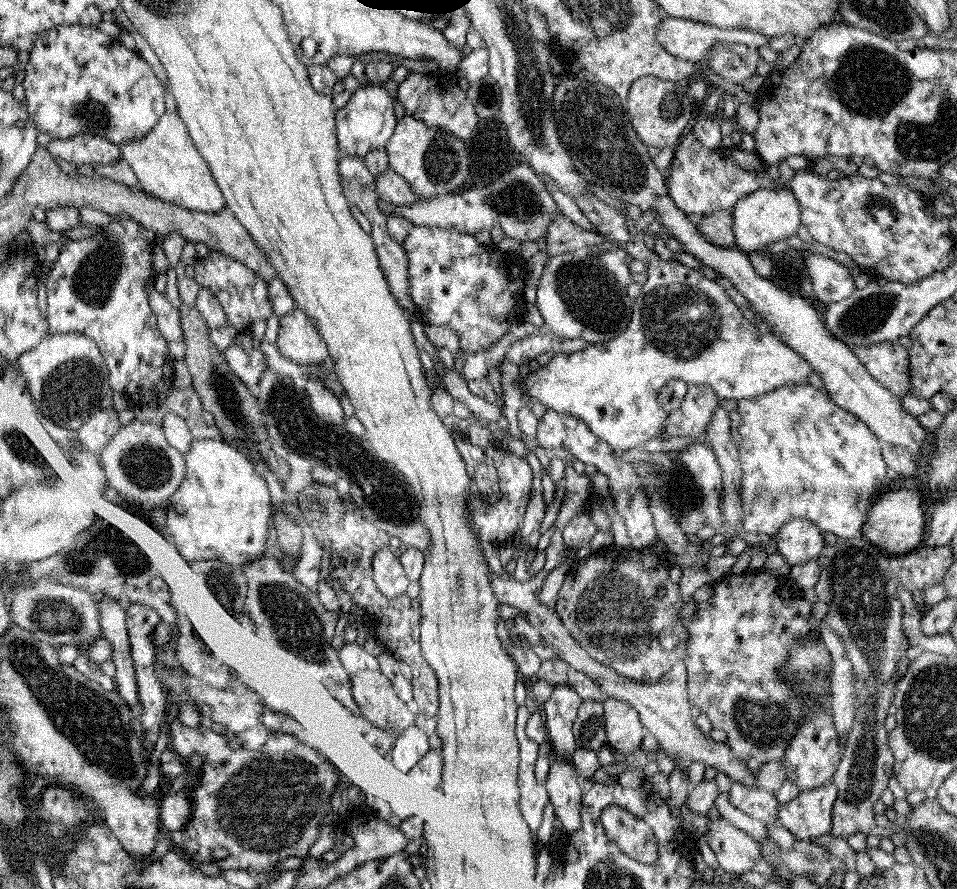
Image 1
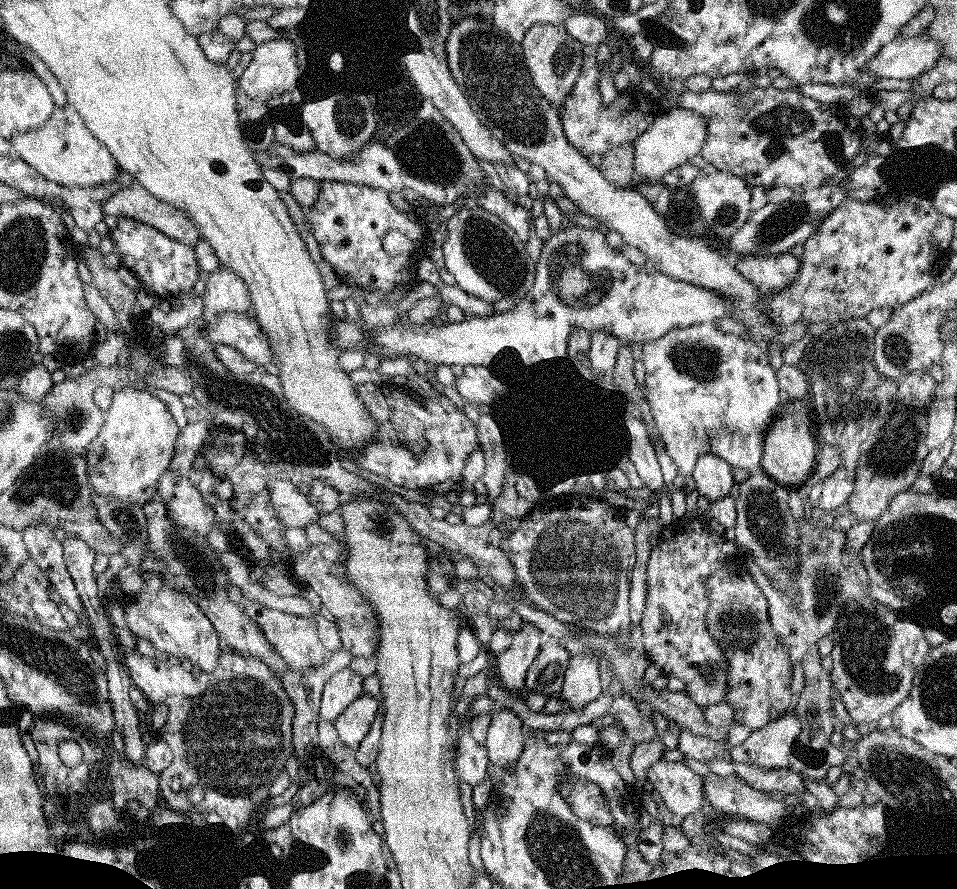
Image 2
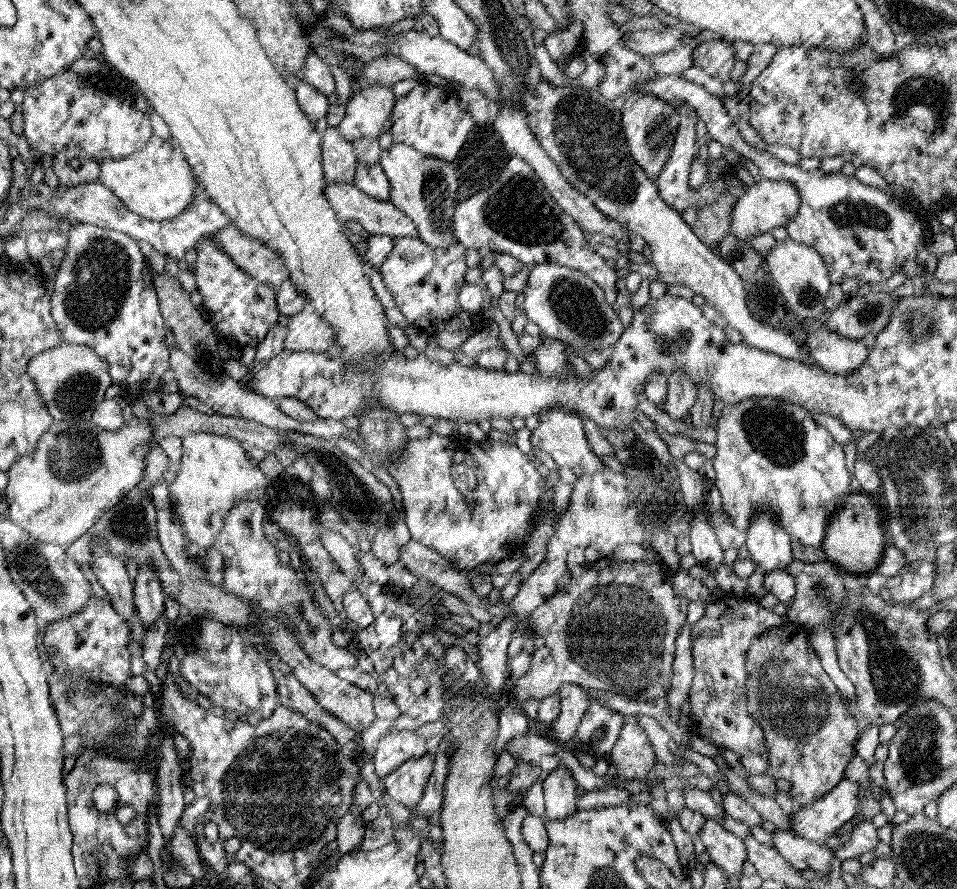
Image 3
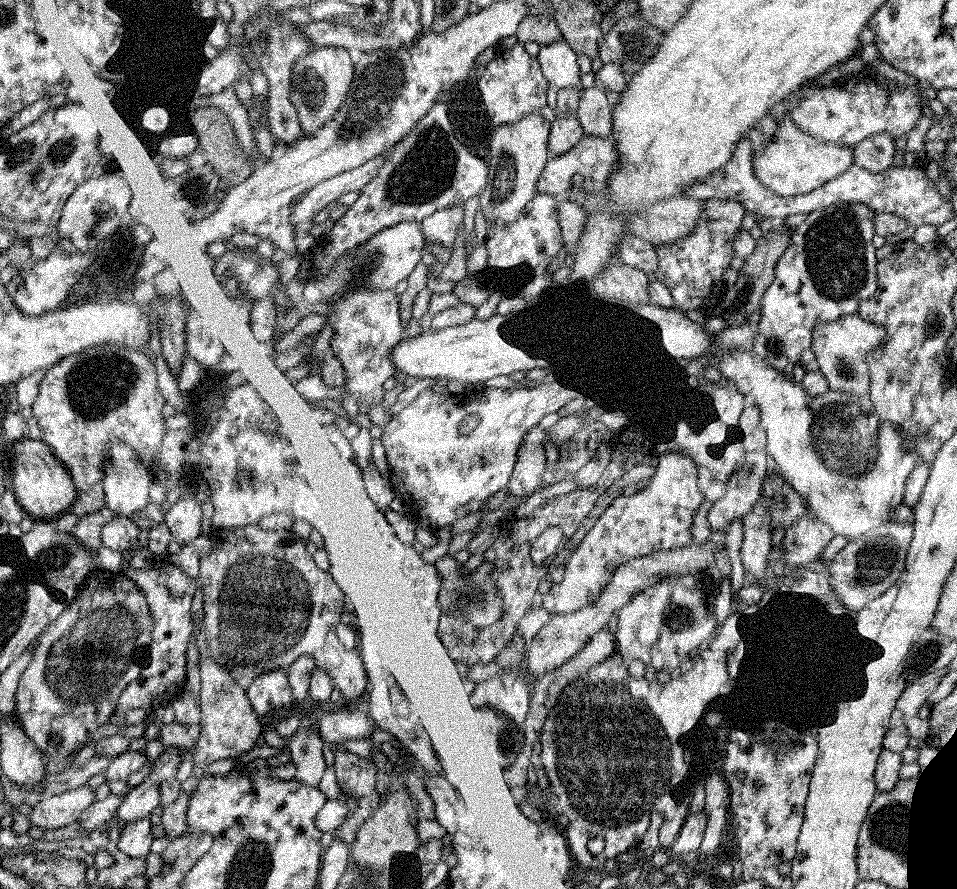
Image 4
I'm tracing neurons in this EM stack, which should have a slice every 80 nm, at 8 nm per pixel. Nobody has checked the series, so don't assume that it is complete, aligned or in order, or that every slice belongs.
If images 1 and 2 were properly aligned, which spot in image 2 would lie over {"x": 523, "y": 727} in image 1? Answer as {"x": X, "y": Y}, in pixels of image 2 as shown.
{"x": 468, "y": 674}

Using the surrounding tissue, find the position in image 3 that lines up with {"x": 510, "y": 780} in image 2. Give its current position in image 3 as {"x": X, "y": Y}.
{"x": 571, "y": 839}

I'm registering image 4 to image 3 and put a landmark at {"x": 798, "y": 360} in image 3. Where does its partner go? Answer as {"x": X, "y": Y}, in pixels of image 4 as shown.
{"x": 70, "y": 309}

